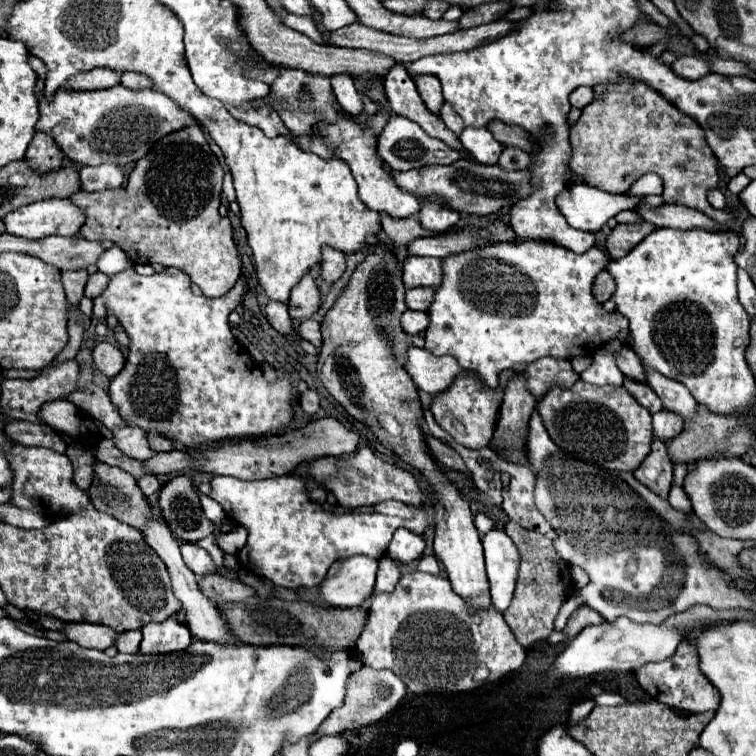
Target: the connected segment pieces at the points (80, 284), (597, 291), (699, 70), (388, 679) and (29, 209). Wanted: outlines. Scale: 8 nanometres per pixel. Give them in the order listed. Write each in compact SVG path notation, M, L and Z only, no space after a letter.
M80 270L80 272L62 272L62 284L64 284L64 292L70 304L80 302L80 296L84 292L84 284L88 280L88 272Z
M602 270L602 272L596 276L596 280L594 280L592 294L594 294L594 298L596 298L600 304L604 304L604 302L612 296L612 292L614 292L614 280L612 280L612 276L610 276L606 270Z
M680 56L672 64L672 70L680 78L698 80L698 78L702 78L702 76L706 76L710 72L710 64L704 58L698 58L698 56Z
M362 666L356 674L352 674L348 678L348 686L346 686L346 700L340 708L336 708L316 730L316 734L320 736L328 736L328 734L336 734L336 732L344 732L344 730L352 730L358 726L368 726L372 722L378 722L382 716L386 716L404 696L406 696L406 684L392 674L390 670L374 670L370 666Z
M68 198L36 202L14 210L4 218L6 232L12 236L40 240L46 236L74 236L84 224L84 214Z

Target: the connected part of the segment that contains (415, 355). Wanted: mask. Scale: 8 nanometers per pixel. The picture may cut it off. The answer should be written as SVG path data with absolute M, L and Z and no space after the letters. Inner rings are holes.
M408 346L406 352L406 370L416 384L418 390L424 390L428 394L438 394L440 390L446 390L454 376L462 372L456 358L452 356L434 356L426 348Z

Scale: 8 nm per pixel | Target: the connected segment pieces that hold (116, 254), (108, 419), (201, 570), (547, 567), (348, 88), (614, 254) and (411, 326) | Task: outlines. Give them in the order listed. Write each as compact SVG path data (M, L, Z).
M118 246L108 248L108 250L100 256L100 260L98 260L96 266L98 266L100 272L104 272L104 274L108 274L108 276L114 276L114 274L118 274L118 272L124 272L124 270L134 268L132 260L130 260L130 258L124 254L124 250L120 250Z
M96 386L94 392L80 392L80 390L74 390L66 396L66 400L70 400L72 404L76 404L82 412L88 412L90 416L94 416L96 420L104 422L106 428L116 428L116 426L124 426L126 422L120 420L120 414L118 410L112 406L108 394Z
M184 544L184 558L188 558L188 568L194 574L206 574L206 572L218 572L208 552L196 544Z
M508 522L504 532L512 538L514 546L520 552L520 566L518 566L514 600L508 606L504 620L510 626L510 630L514 632L516 640L528 648L538 640L546 640L550 636L550 632L554 630L554 620L558 616L558 610L566 602L566 598L570 596L570 588L572 588L570 564L564 562L556 554L552 540L538 534L538 532L526 530L526 528L518 526L516 522Z
M338 74L338 76L332 76L330 80L332 80L332 90L340 110L348 116L360 116L364 112L364 102L362 102L362 96L356 92L352 78L348 74Z
M618 224L612 234L606 238L606 250L610 258L622 258L626 256L634 246L638 246L648 234L642 234L642 228L636 228L636 224Z
M406 310L400 318L400 324L402 324L402 328L408 336L414 336L414 334L426 330L428 314L426 312L416 312L416 310Z

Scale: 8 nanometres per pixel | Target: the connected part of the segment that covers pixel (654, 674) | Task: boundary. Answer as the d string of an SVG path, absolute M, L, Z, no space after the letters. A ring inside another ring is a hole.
M684 640L676 654L668 660L662 662L652 662L652 664L644 664L640 670L636 670L636 678L640 682L640 686L658 702L664 702L670 708L678 708L678 710L686 710L686 712L706 712L706 710L716 710L720 706L720 698L718 698L718 690L712 686L712 682L702 674L700 666L698 666L700 658L698 658L698 650L694 644L690 644L688 640Z

